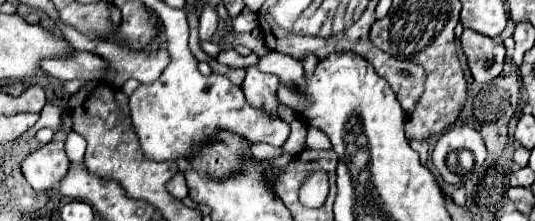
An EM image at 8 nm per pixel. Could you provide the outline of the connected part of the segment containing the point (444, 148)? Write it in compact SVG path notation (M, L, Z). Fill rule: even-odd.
M456 125L456 127L448 129L446 133L442 133L442 137L438 139L438 143L432 151L432 163L434 163L434 169L440 173L440 177L452 185L460 185L464 181L464 177L450 173L450 169L446 165L446 157L450 151L460 151L460 149L470 149L476 157L476 165L482 165L486 159L486 147L476 129L472 129L468 125Z

